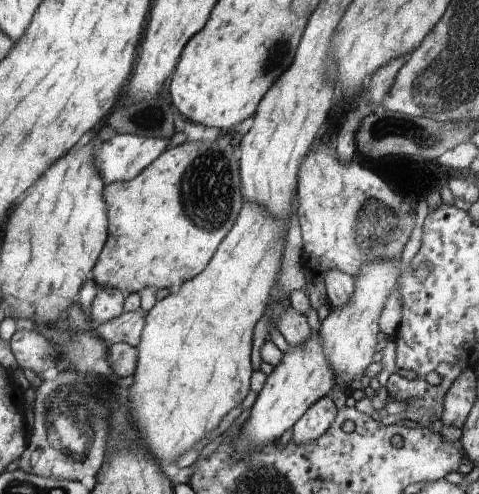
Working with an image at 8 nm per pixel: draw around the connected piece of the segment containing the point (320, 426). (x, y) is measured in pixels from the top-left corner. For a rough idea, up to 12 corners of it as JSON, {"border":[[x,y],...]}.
{"border":[[322,397],[293,427],[293,441],[321,437],[338,414]]}

